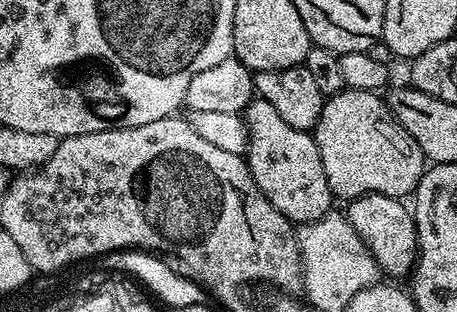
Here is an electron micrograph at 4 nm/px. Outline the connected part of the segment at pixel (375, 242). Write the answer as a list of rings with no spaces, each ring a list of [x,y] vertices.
[[[366,194],[347,201],[346,215],[350,226],[362,238],[368,252],[376,259],[376,267],[385,277],[407,277],[416,266],[416,218],[403,199],[386,194]]]

